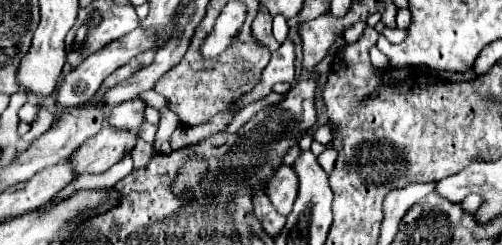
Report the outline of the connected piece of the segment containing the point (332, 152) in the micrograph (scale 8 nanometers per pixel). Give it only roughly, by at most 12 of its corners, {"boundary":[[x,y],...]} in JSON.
{"boundary":[[326,147],[318,157],[318,163],[326,173],[334,169],[338,151],[336,147]]}

